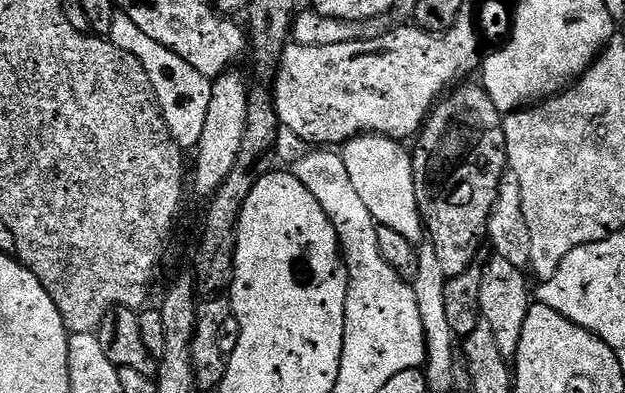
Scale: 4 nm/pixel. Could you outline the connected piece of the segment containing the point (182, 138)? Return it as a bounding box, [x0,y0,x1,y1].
[110,16,212,148]

